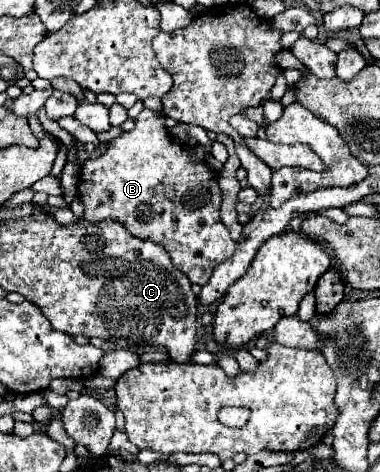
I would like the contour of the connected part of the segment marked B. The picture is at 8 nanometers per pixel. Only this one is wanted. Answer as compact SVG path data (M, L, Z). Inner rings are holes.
M143 108L143 112L135 118L135 128L131 132L109 142L107 152L99 158L83 162L79 174L79 200L85 206L83 218L87 222L119 220L133 236L143 236L145 240L163 244L175 268L179 268L193 284L205 286L215 266L235 252L235 242L219 218L221 188L217 178L219 174L207 168L205 162L195 162L191 158L191 146L187 142L181 144L179 140L171 140L163 112Z

